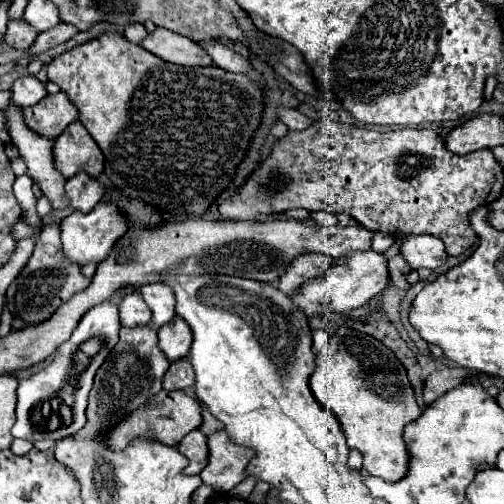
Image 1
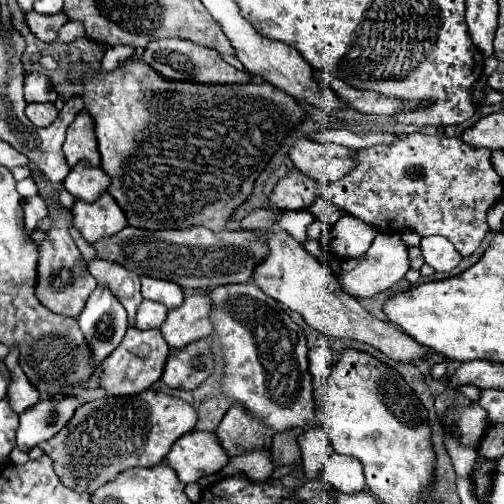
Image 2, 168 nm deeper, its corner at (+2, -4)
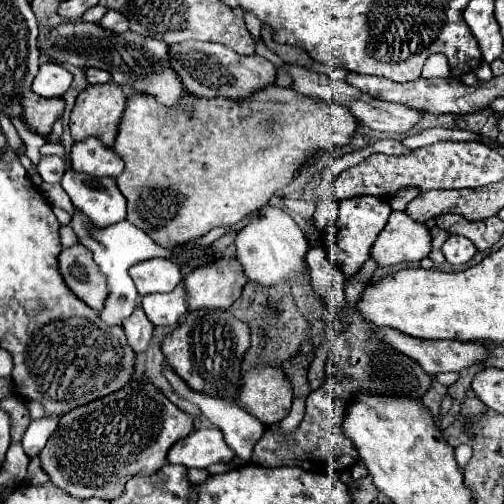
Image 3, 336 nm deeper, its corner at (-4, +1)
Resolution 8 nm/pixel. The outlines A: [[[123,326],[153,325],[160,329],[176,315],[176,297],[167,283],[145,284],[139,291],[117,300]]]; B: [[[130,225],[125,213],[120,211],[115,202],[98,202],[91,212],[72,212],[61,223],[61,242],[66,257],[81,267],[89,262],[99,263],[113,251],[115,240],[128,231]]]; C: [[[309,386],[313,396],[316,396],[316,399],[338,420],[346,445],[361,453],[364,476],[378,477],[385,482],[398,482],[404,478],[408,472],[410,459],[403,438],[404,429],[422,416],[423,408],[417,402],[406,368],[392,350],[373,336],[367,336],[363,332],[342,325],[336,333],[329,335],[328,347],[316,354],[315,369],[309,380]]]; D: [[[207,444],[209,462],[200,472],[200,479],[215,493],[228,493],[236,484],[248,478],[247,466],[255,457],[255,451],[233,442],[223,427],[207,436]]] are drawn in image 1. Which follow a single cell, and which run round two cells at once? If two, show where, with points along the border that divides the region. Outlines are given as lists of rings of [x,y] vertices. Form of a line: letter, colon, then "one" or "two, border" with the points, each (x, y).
A: two, border (139, 291), (151, 311), (151, 324)
B: one
C: one
D: one

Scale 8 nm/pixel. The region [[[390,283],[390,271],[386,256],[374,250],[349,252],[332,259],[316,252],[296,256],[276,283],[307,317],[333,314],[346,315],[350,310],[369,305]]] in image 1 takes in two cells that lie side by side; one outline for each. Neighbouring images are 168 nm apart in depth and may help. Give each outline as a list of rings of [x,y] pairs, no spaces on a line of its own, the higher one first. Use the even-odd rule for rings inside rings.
[[[374,250],[367,252],[349,252],[333,259],[333,263],[323,275],[308,280],[300,287],[294,298],[294,304],[307,317],[333,314],[346,315],[350,310],[369,305],[390,283],[390,271],[386,256]]]
[[[308,252],[296,256],[284,274],[279,276],[277,288],[294,301],[300,287],[308,280],[323,275],[332,263],[333,259],[322,253]]]

